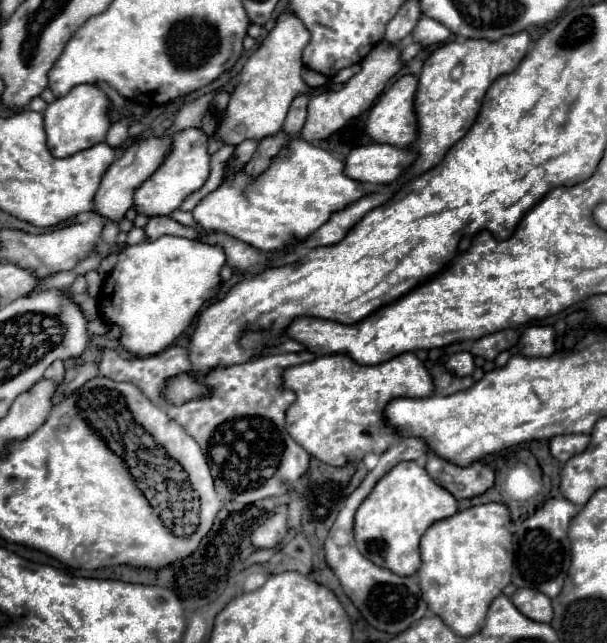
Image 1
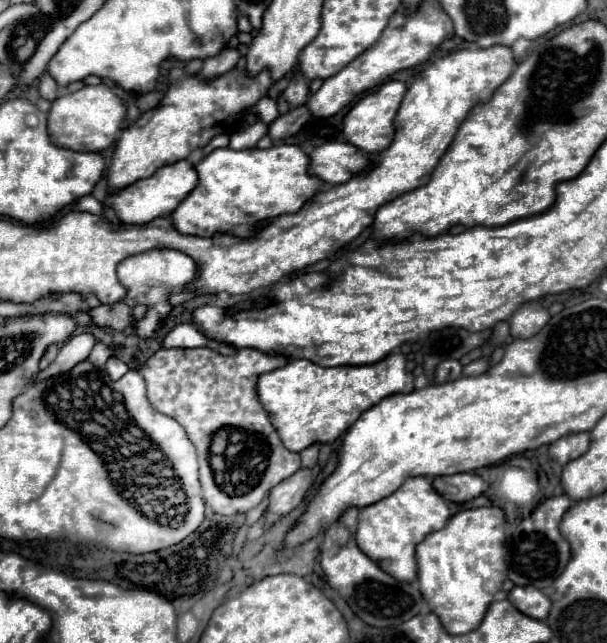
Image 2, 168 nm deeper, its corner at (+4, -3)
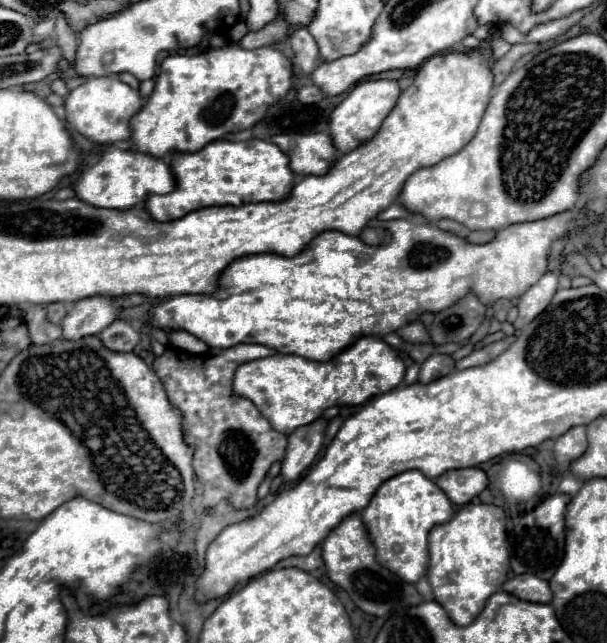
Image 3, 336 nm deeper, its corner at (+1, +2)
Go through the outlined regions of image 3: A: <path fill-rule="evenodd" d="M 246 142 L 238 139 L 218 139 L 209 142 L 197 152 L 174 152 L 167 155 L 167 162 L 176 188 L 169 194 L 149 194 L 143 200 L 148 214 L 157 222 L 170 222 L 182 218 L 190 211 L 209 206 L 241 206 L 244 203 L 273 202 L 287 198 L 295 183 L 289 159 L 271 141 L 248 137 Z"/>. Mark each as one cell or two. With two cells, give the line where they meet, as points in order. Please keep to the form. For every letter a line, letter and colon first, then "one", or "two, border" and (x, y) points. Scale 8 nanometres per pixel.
A: one

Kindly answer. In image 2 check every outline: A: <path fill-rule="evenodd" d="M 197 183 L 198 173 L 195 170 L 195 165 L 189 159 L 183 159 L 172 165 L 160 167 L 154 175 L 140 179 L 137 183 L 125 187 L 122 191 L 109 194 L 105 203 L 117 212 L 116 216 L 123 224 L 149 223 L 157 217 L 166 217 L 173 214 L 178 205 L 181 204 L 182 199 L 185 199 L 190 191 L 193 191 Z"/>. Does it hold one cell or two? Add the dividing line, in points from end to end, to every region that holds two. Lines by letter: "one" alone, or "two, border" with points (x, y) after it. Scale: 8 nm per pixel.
A: one

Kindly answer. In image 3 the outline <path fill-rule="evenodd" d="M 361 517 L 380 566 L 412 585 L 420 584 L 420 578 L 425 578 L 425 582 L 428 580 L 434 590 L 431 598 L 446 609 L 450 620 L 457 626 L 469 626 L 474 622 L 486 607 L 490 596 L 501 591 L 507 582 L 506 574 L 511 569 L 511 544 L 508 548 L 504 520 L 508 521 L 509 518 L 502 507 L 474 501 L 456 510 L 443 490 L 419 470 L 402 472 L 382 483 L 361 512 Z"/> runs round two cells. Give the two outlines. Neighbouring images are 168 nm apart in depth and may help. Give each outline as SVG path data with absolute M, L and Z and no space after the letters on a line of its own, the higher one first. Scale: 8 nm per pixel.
M408 470L382 483L361 512L361 517L380 566L404 579L404 582L418 585L420 578L426 578L429 567L427 540L430 530L449 522L455 513L456 506L433 480L419 470Z
M474 501L461 506L449 522L434 526L429 532L427 540L429 567L425 582L428 580L434 590L431 598L446 609L450 620L457 626L469 626L471 622L474 622L474 619L486 607L490 596L501 591L503 584L507 582L506 574L511 569L511 562L509 562L511 544L508 548L504 520L508 521L509 518L502 507Z

